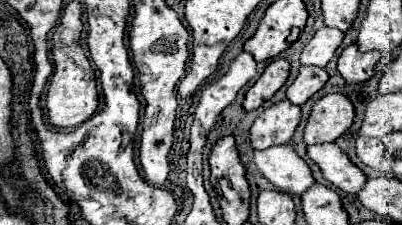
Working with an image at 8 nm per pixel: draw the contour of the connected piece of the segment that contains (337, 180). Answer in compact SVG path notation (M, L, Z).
M315 144L307 148L307 154L321 168L323 178L343 192L357 194L367 182L361 168L357 168L337 144Z

